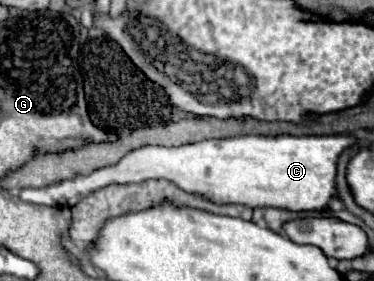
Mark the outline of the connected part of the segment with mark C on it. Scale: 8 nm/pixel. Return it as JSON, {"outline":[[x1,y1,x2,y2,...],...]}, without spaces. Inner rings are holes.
{"outline":[[238,135,238,137,226,137,226,139,204,139,188,145,178,147,162,147,162,145,142,145,130,153,126,153,116,165,100,167,88,175,74,175,70,179,62,179,58,183,38,187,38,189,20,189,18,197,28,203,48,205,48,207,74,207,82,193,90,193,90,189,98,189,98,185,110,185,110,181,146,181,150,177,166,177,168,181,174,181,180,189,186,189,190,193,202,193,202,197,214,201,214,203,240,203,246,207,280,207,290,211,320,211,326,207,326,203,336,195,336,159,342,153,342,149,350,147,354,143,352,137,346,135,330,135,330,137,318,137,318,135,306,135,306,137,294,137,294,135]]}

